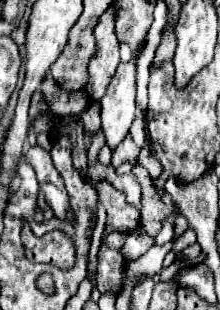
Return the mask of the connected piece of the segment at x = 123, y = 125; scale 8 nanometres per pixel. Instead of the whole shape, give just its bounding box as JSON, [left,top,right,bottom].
[100,43,146,149]

